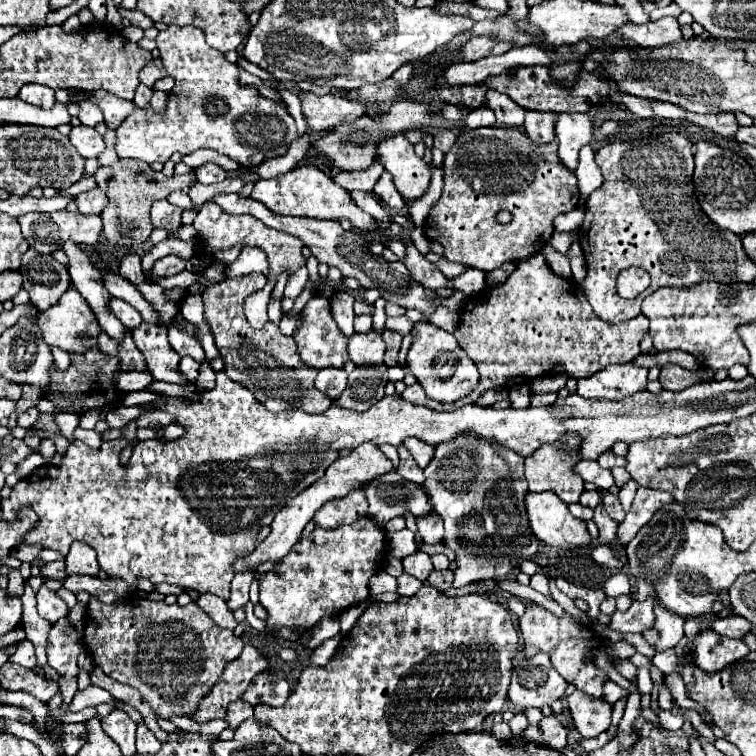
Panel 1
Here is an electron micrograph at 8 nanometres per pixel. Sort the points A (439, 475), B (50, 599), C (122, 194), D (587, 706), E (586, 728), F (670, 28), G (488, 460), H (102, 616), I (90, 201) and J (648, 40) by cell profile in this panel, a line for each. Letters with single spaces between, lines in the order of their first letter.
A G
B
C
D E
F J
H
I

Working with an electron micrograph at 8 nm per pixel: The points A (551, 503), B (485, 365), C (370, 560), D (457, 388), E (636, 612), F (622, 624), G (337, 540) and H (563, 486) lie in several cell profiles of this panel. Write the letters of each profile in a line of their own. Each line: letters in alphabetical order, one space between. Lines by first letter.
A
B
C G
D
E F
H

